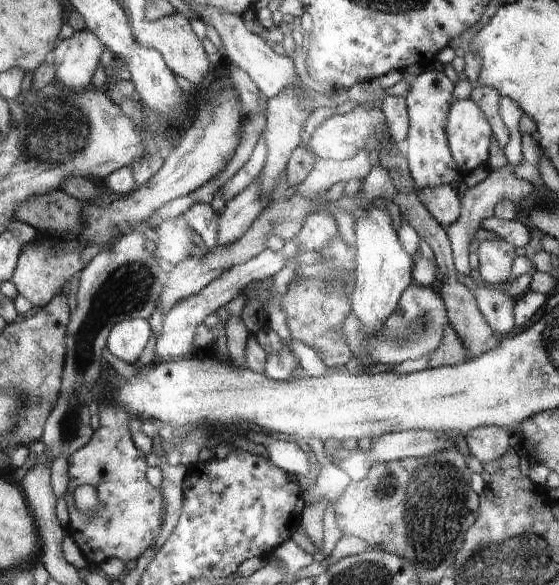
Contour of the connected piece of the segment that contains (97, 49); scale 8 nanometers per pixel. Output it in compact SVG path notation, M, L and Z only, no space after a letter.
M88 27L73 37L60 41L54 50L58 79L76 92L92 88L98 64L106 52L102 38Z

